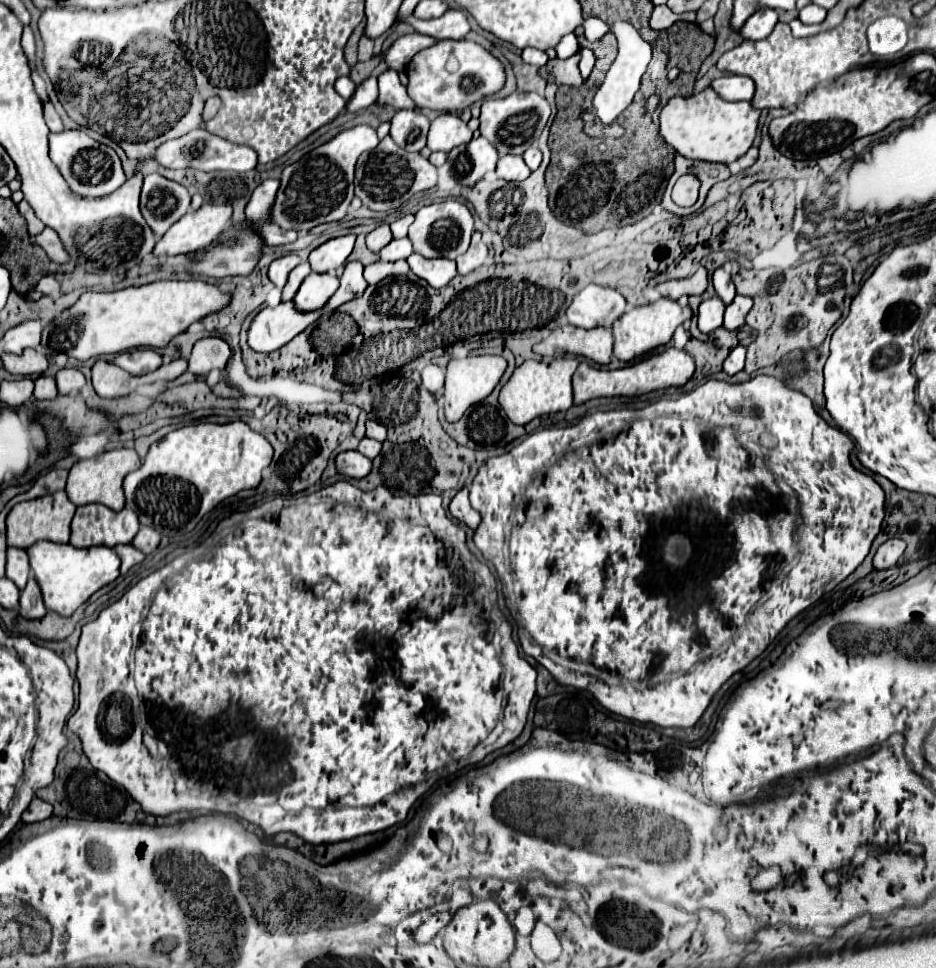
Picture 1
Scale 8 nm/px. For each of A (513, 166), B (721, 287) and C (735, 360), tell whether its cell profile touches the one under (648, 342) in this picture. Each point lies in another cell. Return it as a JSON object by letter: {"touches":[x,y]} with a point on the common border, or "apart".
{"A":"apart","B":"apart","C":"apart"}

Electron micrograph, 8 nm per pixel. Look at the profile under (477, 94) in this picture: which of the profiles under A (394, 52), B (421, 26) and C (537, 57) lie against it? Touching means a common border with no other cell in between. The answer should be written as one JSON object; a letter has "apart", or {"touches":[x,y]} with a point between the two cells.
{"A":{"touches":[418,52]},"B":{"touches":[451,38]},"C":"apart"}

